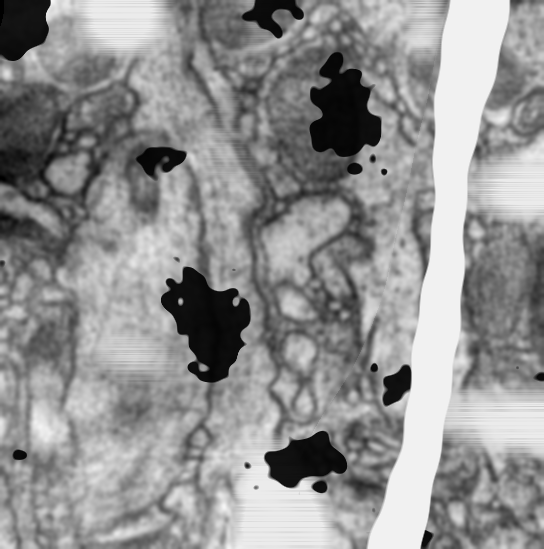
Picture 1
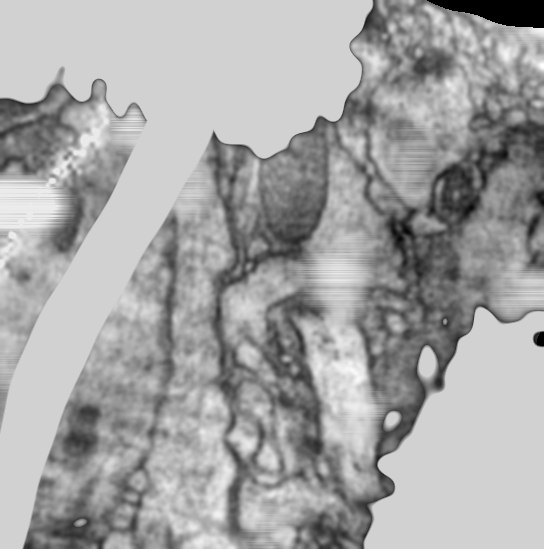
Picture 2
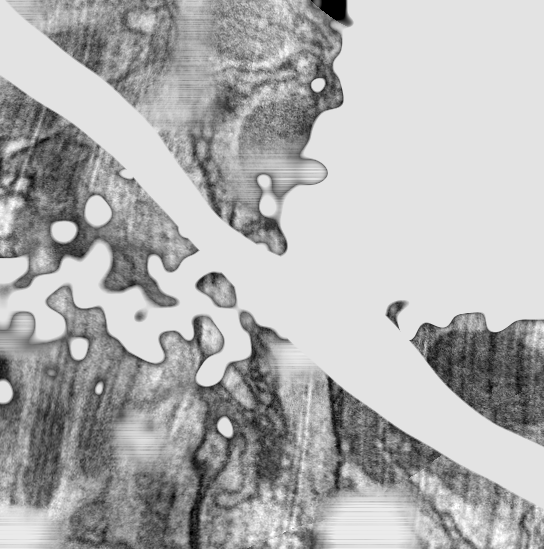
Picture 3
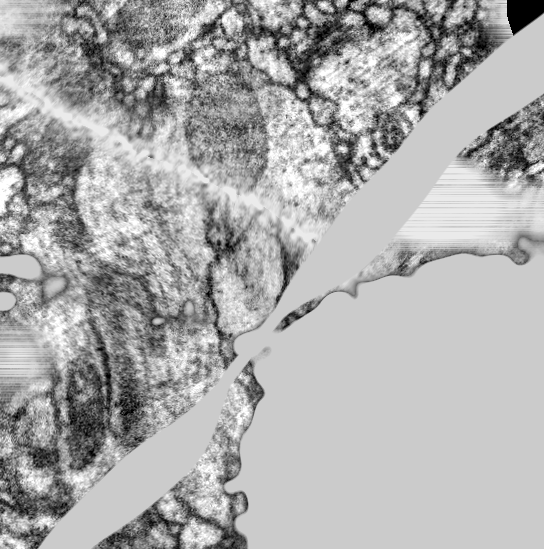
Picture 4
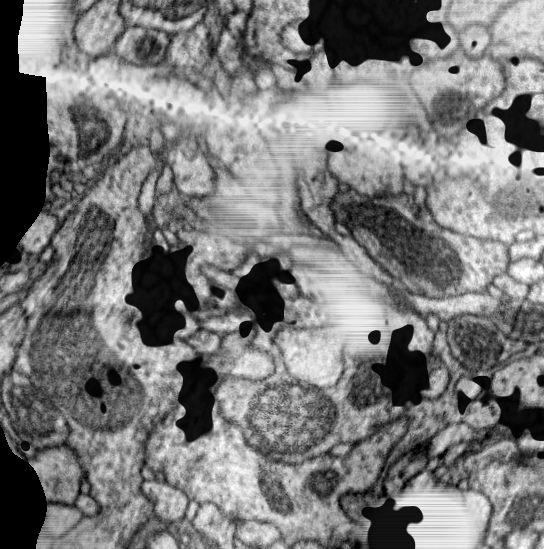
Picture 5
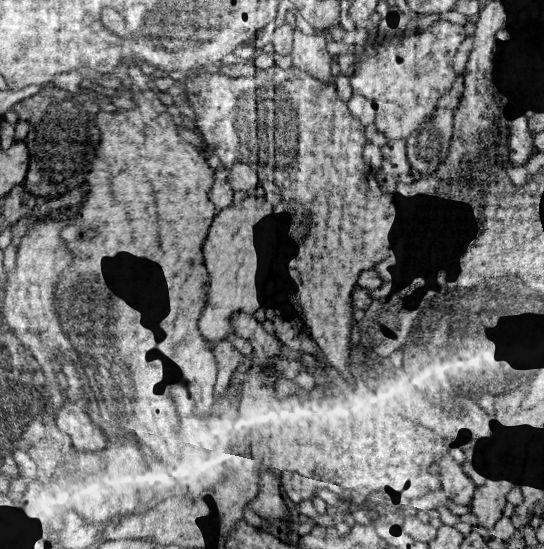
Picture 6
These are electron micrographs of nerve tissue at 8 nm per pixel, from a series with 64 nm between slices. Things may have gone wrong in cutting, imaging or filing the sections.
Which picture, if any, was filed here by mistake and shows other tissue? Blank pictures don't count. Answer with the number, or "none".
5

